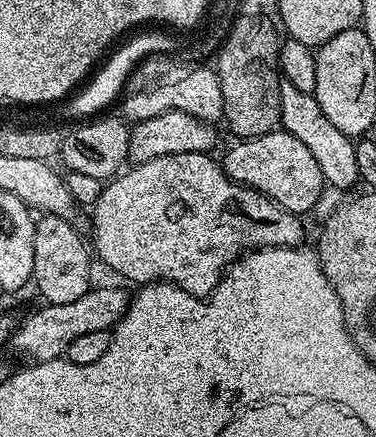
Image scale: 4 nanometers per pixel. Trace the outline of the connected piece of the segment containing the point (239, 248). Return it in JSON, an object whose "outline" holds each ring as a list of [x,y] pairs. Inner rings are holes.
{"outline":[[[193,152],[192,154],[168,154],[164,158],[152,158],[152,162],[144,162],[143,164],[135,164],[133,166],[127,167],[125,171],[121,174],[113,177],[103,187],[102,193],[100,194],[100,198],[94,205],[92,206],[92,212],[94,212],[94,244],[92,240],[92,248],[93,251],[96,253],[97,259],[98,256],[100,259],[103,260],[104,263],[107,264],[108,267],[111,268],[114,272],[119,272],[120,275],[123,276],[126,280],[135,280],[135,285],[138,286],[145,286],[148,284],[156,284],[156,283],[163,283],[163,284],[175,284],[178,288],[183,288],[185,292],[188,294],[192,294],[193,296],[201,296],[203,298],[209,296],[210,292],[219,282],[222,280],[223,274],[225,274],[227,268],[230,267],[231,264],[234,263],[235,260],[238,259],[239,256],[246,255],[247,252],[253,252],[256,248],[296,248],[299,247],[303,243],[302,240],[302,224],[297,215],[295,213],[289,212],[288,210],[284,210],[279,206],[279,204],[274,203],[274,201],[269,200],[267,196],[261,196],[261,194],[255,190],[254,188],[247,188],[245,184],[237,184],[236,181],[230,180],[226,176],[225,170],[222,168],[221,163],[217,159],[213,160],[215,157],[213,155],[207,154],[205,152]]]}

